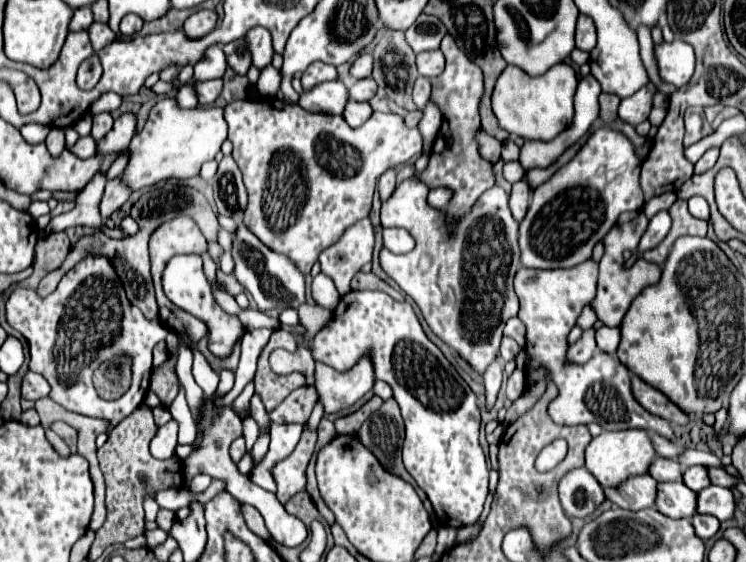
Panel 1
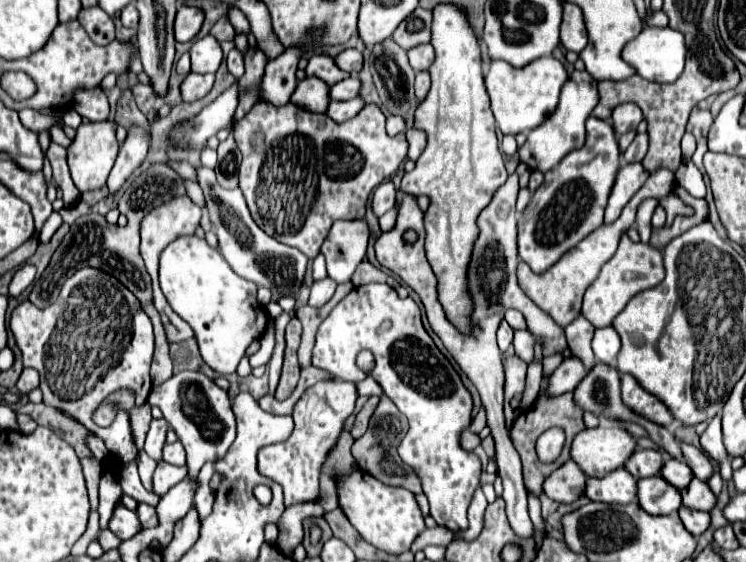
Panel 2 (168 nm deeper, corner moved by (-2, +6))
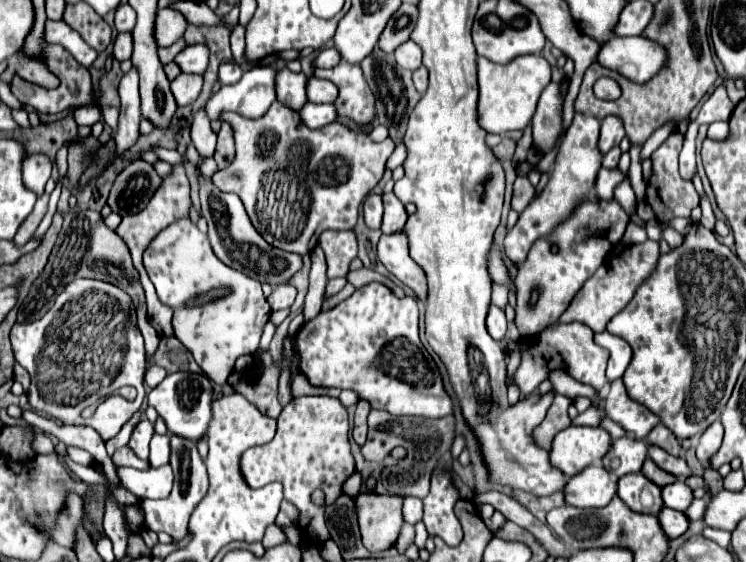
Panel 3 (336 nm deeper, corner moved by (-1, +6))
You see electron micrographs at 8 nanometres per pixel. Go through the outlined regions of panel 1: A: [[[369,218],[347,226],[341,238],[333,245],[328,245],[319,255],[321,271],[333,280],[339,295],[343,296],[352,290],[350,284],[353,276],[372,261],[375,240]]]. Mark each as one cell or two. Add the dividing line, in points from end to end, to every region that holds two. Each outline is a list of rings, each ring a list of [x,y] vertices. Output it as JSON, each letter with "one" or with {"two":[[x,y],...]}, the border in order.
{"A":"one"}

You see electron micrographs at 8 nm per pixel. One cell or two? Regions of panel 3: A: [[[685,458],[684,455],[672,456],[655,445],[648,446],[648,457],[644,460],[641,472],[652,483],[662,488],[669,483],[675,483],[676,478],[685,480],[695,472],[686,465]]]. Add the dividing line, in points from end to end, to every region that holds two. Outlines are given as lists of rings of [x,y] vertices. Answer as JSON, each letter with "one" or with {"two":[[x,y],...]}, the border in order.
{"A":{"two":[[649,456],[658,466],[676,477]]}}

